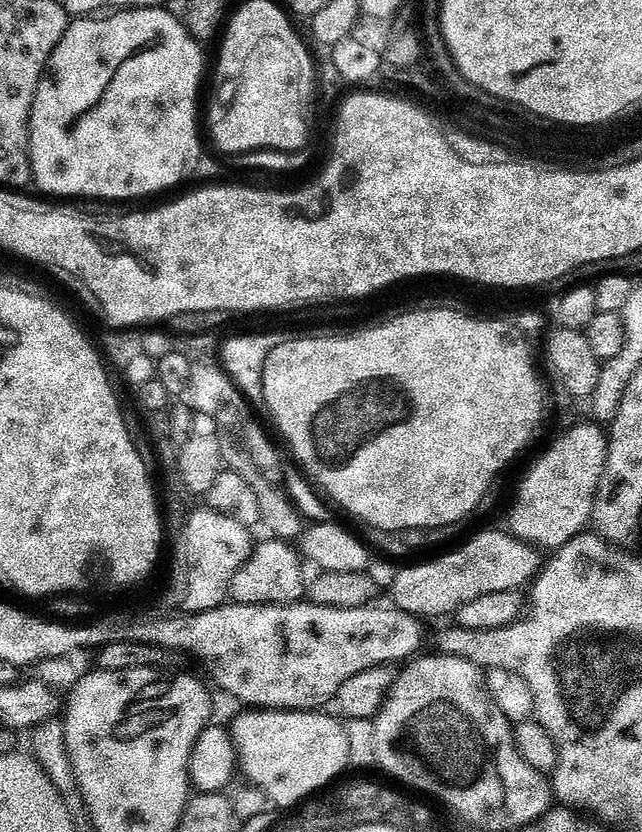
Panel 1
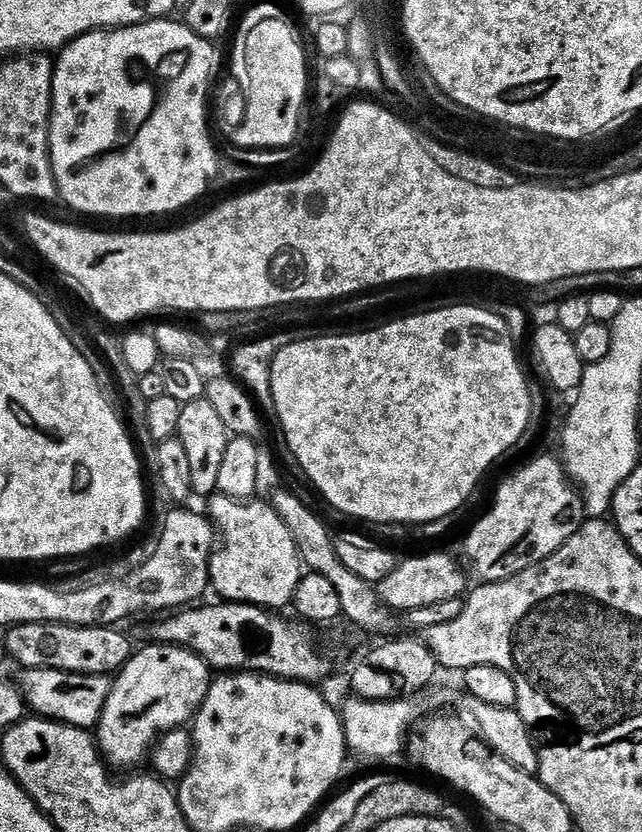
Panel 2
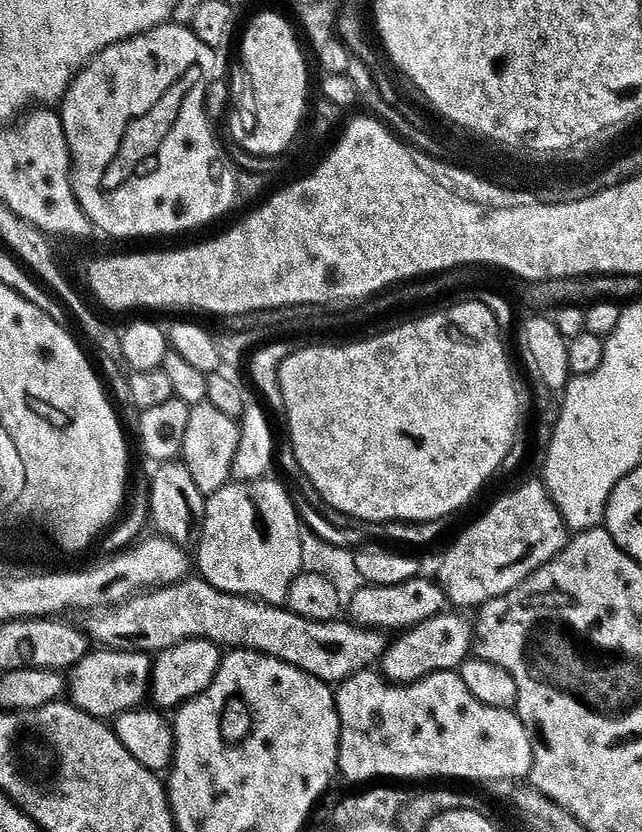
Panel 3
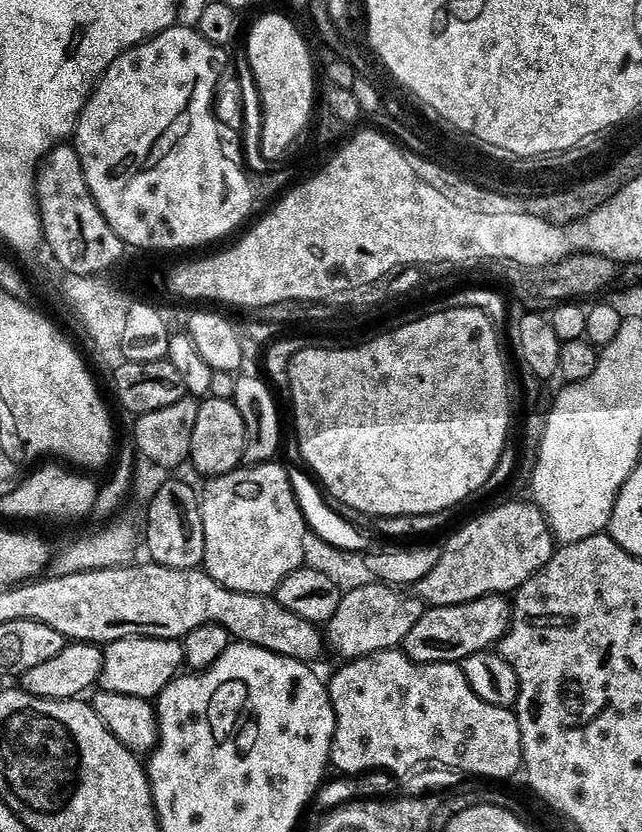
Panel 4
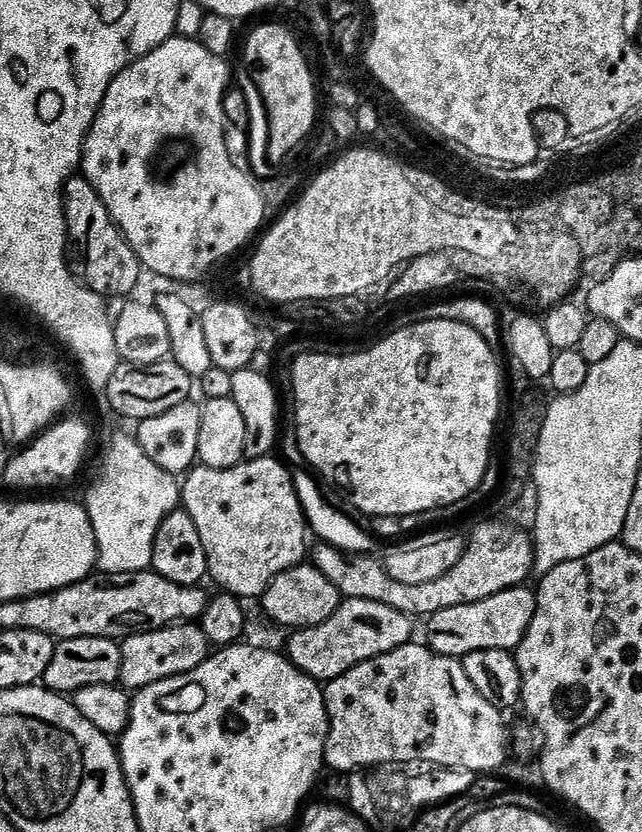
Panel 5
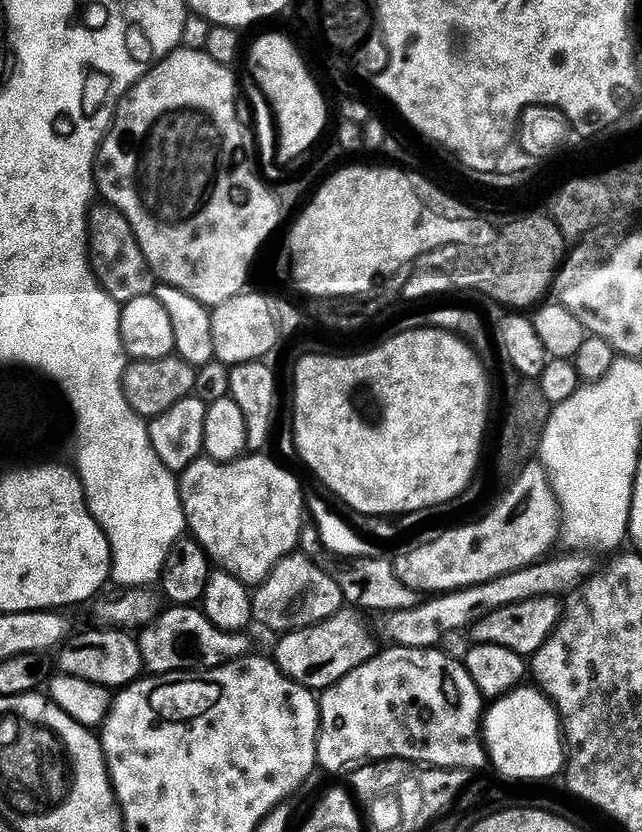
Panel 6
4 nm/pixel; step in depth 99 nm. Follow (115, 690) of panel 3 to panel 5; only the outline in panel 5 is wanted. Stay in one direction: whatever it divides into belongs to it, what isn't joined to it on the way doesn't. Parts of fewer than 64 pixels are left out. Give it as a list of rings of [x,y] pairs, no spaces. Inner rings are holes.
[[[196,622],[171,624],[162,630],[150,630],[142,634],[124,637],[120,644],[122,650],[122,670],[119,683],[128,690],[139,690],[146,686],[154,686],[154,682],[162,682],[166,678],[174,678],[178,674],[186,674],[210,655],[210,645],[203,628]]]

